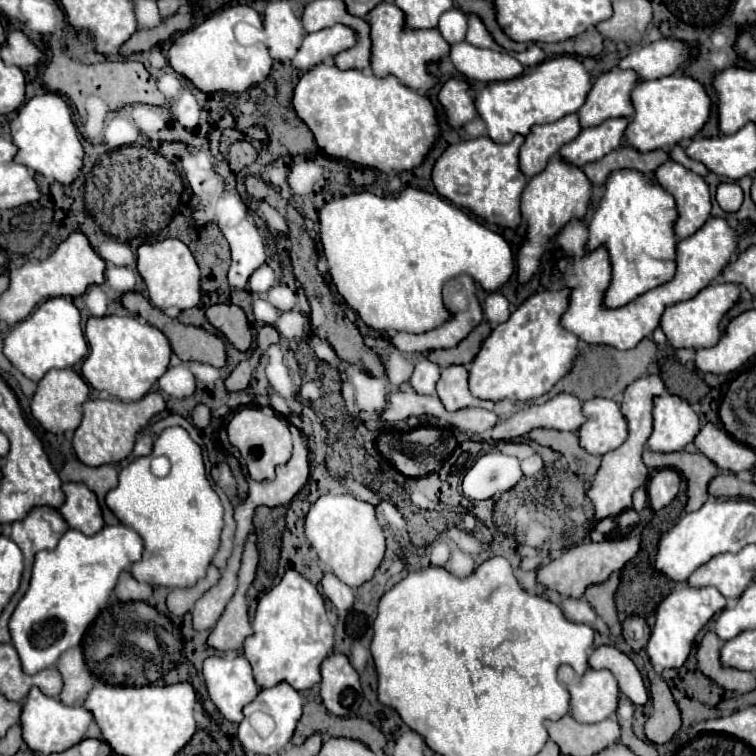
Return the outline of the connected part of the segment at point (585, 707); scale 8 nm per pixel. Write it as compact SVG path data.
M588 669L566 689L570 693L570 713L578 723L598 723L614 717L620 691L608 669Z

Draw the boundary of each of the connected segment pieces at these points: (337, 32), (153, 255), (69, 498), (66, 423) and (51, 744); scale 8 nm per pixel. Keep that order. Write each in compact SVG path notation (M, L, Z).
M334 25L310 33L304 37L296 57L292 59L292 65L300 71L306 71L310 67L316 67L320 61L328 61L336 53L350 49L350 45L354 45L354 33L350 33L350 29L344 25Z
M164 239L156 243L142 243L138 247L138 273L142 275L150 301L158 309L190 309L200 301L200 269L190 249L178 239Z
M64 483L62 491L66 495L66 501L60 507L60 513L66 523L86 535L98 533L104 527L104 519L94 493L90 493L86 485L78 483Z
M50 369L50 373L46 373L46 377L38 383L38 389L32 397L32 405L30 405L32 415L50 433L74 431L80 425L82 419L80 405L88 399L88 391L90 389L84 383L84 379L72 369Z
M32 687L30 693L26 695L24 707L22 707L22 737L26 745L34 753L62 753L76 743L80 743L86 737L88 725L92 721L92 715L84 707L68 707L60 699L46 697L38 687Z

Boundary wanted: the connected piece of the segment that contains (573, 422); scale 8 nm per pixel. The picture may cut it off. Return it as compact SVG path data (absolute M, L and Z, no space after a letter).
M558 393L556 397L548 399L542 405L524 407L518 413L514 413L510 419L496 423L494 429L492 429L492 439L494 441L510 441L510 439L516 439L516 437L522 437L522 435L530 433L530 429L536 429L536 427L548 427L548 429L558 429L558 431L578 431L582 421L584 421L584 415L582 415L580 407L582 407L582 403L574 395Z

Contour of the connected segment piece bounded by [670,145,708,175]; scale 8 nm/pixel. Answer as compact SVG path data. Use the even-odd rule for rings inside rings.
M676 145L672 151L670 151L670 157L674 159L674 161L678 161L680 165L684 165L684 167L692 167L692 169L698 169L698 167L702 167L702 169L698 169L700 173L708 173L708 171L704 171L704 165L702 163L698 163L698 161L694 161L694 159L690 159L688 155L686 155L686 151L680 147L680 145Z

